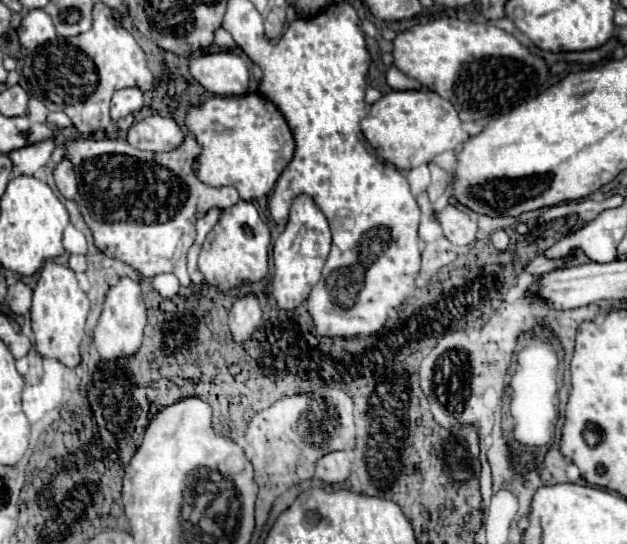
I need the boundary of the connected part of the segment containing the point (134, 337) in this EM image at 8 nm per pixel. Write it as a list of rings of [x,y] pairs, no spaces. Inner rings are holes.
[[[120,277],[120,281],[114,287],[110,287],[110,291],[106,293],[100,321],[94,327],[94,345],[100,357],[114,359],[114,357],[126,357],[136,353],[138,345],[142,343],[144,327],[146,327],[146,305],[144,305],[140,285],[130,277]]]

